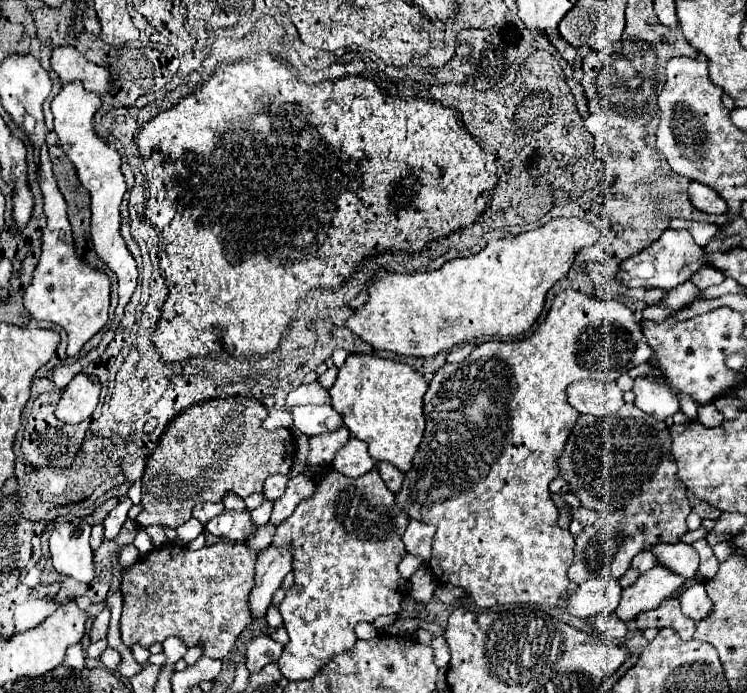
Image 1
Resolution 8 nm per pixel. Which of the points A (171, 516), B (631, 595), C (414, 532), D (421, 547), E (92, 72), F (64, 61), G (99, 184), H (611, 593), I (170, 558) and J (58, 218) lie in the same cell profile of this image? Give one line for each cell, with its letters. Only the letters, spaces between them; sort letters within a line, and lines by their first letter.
A
B
C D
E F
G
H
I
J

